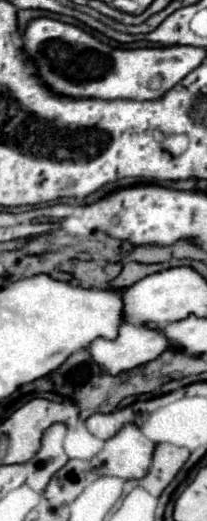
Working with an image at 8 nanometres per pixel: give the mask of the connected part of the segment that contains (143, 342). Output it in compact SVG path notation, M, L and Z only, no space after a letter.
M125 322L121 324L119 336L115 340L97 338L89 352L93 360L101 364L109 374L119 374L159 358L169 346L171 342L159 328Z

